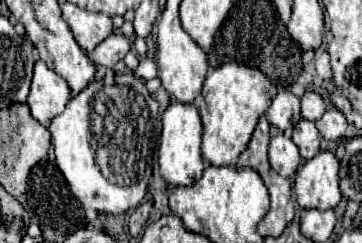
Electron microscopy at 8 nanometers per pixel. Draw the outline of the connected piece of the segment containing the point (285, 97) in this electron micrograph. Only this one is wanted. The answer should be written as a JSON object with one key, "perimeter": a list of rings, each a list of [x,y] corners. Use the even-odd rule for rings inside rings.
{"perimeter":[[[281,90],[273,98],[273,102],[271,102],[269,110],[265,112],[265,116],[267,116],[269,124],[277,126],[279,130],[293,128],[301,120],[299,98],[295,94],[291,94],[291,92],[287,92],[287,90]]]}

